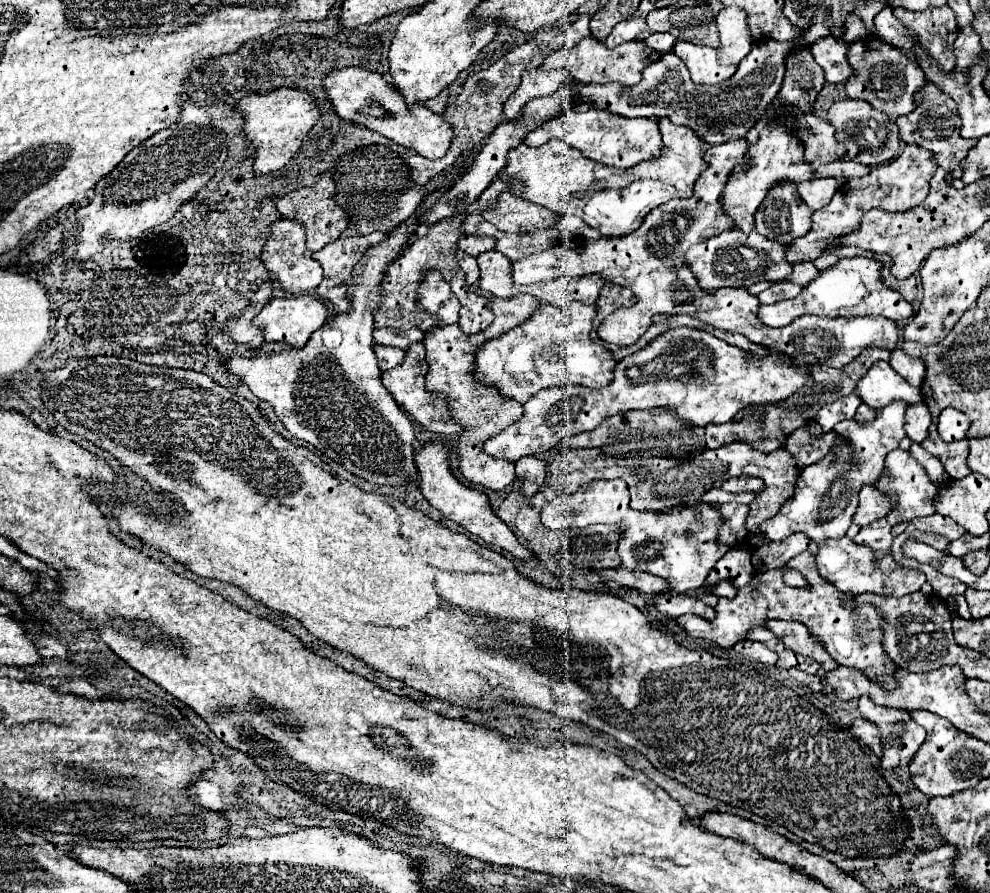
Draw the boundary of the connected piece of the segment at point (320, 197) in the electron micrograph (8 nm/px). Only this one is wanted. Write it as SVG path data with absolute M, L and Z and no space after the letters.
M324 172L320 176L320 180L316 182L316 186L312 188L298 188L290 194L286 194L280 202L278 202L278 212L284 218L292 218L292 220L300 220L306 228L306 238L308 238L308 248L312 252L324 248L326 244L332 244L334 240L338 240L342 236L342 232L348 228L348 216L344 214L344 210L336 204L334 200L336 196L336 184L332 180L330 172Z

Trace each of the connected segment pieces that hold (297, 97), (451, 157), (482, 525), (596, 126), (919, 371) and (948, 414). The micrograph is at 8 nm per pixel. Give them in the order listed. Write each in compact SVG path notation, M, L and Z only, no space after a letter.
M278 88L268 94L246 96L238 102L238 108L244 114L244 130L248 140L258 144L254 174L268 174L286 166L288 160L298 152L304 136L312 130L322 114L312 96L296 88Z
M582 14L578 20L574 20L572 24L564 26L564 28L550 28L550 30L544 30L540 34L536 34L530 42L514 48L512 52L508 52L506 56L502 56L496 64L492 64L488 70L482 70L474 76L470 76L462 88L462 94L456 98L454 104L450 104L444 112L444 118L448 118L448 124L452 124L454 128L454 140L452 140L452 146L448 148L446 156L440 158L440 160L428 160L424 156L408 156L408 168L410 168L410 178L416 182L416 184L426 184L432 176L440 174L440 172L446 172L464 152L480 152L484 140L492 134L492 130L504 120L502 118L502 106L504 102L508 100L508 96L516 90L516 86L520 84L520 76L524 70L532 70L532 68L538 68L544 58L548 54L552 54L554 50L558 48L574 48L582 38L588 38L590 36L590 28L588 28L588 22L590 22L590 16L588 14Z
M428 442L428 444L424 444L420 450L414 452L414 464L418 468L420 490L422 490L424 498L428 500L430 506L434 506L436 510L440 510L440 514L444 518L456 522L458 526L462 526L470 534L478 536L486 544L492 544L496 548L502 548L502 550L514 554L518 560L528 560L530 558L530 550L526 550L516 540L514 532L492 512L488 496L484 492L480 492L480 490L468 488L468 486L464 486L464 484L458 482L458 478L450 470L450 450L444 444L440 444L440 442Z
M586 108L586 110L576 110L576 112L556 116L548 124L536 128L536 132L530 132L524 142L528 146L538 148L554 138L572 144L576 150L582 152L582 156L590 160L602 162L606 166L616 166L616 168L632 168L640 162L656 160L660 158L660 152L664 148L658 122L652 122L648 118L612 116L610 112L604 112L598 108Z
M896 348L892 352L892 360L890 360L890 366L904 378L908 380L908 384L912 386L920 386L924 382L924 376L926 376L926 368L924 368L924 362L918 360L918 358L912 358L908 356L904 350Z
M946 408L946 410L940 414L938 432L940 432L940 436L942 436L946 442L966 438L966 436L968 436L968 428L970 428L970 420L968 420L962 412L956 412L956 410L952 410L952 408Z

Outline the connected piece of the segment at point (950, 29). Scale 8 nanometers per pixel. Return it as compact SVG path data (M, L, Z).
M950 8L924 12L894 10L894 16L920 36L920 44L924 44L924 48L928 48L928 52L932 52L932 56L944 64L944 68L956 66L954 40L958 36L958 26Z

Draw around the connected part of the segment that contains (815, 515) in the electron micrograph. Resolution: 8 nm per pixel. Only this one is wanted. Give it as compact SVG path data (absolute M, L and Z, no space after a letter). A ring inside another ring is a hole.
M894 400L888 406L880 408L876 418L868 424L858 424L856 420L842 420L840 424L836 424L834 432L842 438L846 438L846 444L834 446L832 452L828 456L824 456L822 460L818 460L816 464L810 464L808 468L802 470L800 480L796 482L796 492L792 496L792 500L784 502L780 512L768 520L768 524L764 524L764 540L784 540L794 532L804 532L808 538L822 542L828 538L842 538L848 530L848 526L852 524L852 516L858 508L858 492L862 486L874 486L884 470L884 458L888 456L888 452L896 450L900 446L900 440L906 436L904 430L904 412L906 412L908 404Z

